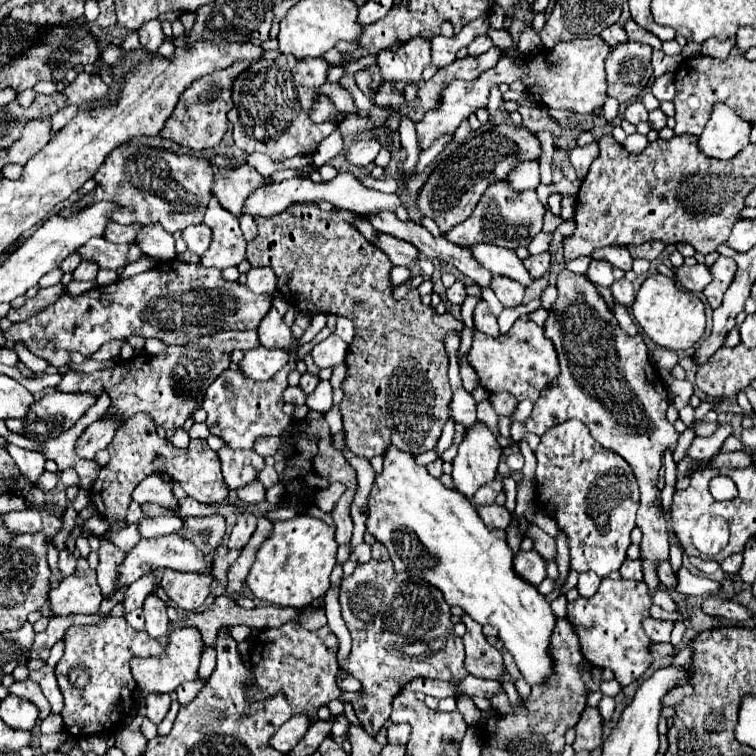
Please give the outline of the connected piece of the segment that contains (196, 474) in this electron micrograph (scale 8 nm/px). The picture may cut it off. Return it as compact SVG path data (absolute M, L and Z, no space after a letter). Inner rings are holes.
M144 413L134 415L116 431L112 443L108 445L108 453L110 461L98 473L98 479L90 489L90 501L98 513L112 523L114 531L124 527L124 517L132 501L130 495L140 479L154 473L154 465L162 465L164 471L170 473L172 481L178 481L184 491L200 503L222 503L230 491L220 473L218 455L208 447L204 439L194 439L190 441L188 449L178 449L168 439L156 435L154 423Z

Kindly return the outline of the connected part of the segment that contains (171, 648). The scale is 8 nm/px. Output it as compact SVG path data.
M178 627L168 635L166 651L160 657L132 657L130 669L136 681L138 699L144 699L150 693L172 693L180 683L194 681L198 677L198 665L202 655L202 639L194 627Z

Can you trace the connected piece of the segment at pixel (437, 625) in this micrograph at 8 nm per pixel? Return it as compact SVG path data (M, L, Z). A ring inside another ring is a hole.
M392 561L360 563L350 577L342 579L340 605L342 619L352 635L350 655L340 663L340 669L362 683L360 691L364 695L352 701L352 707L360 725L370 735L376 735L386 723L392 697L400 693L408 681L426 677L458 683L466 675L464 645L462 639L454 635L450 607L442 593L428 581L422 581L422 577L412 577L406 571L396 573ZM416 641L436 645L412 645Z

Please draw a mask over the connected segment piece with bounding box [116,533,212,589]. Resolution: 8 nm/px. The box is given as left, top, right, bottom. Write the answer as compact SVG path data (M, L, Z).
M164 535L164 537L156 537L156 539L142 539L132 551L128 551L126 559L120 563L118 567L118 577L116 577L116 589L122 589L130 583L134 583L136 579L140 579L144 573L148 571L156 571L156 569L176 569L176 571L206 571L212 567L212 561L208 557L208 561L194 549L194 545L190 545L190 541L182 541L178 535Z

